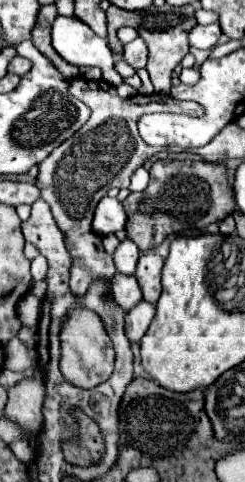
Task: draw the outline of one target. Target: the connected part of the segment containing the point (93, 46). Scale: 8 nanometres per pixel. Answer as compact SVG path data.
M57 16L51 28L53 48L59 52L63 60L73 66L99 66L103 70L103 80L111 86L121 86L123 78L115 70L113 50L109 48L105 38L95 36L87 24L79 18Z

